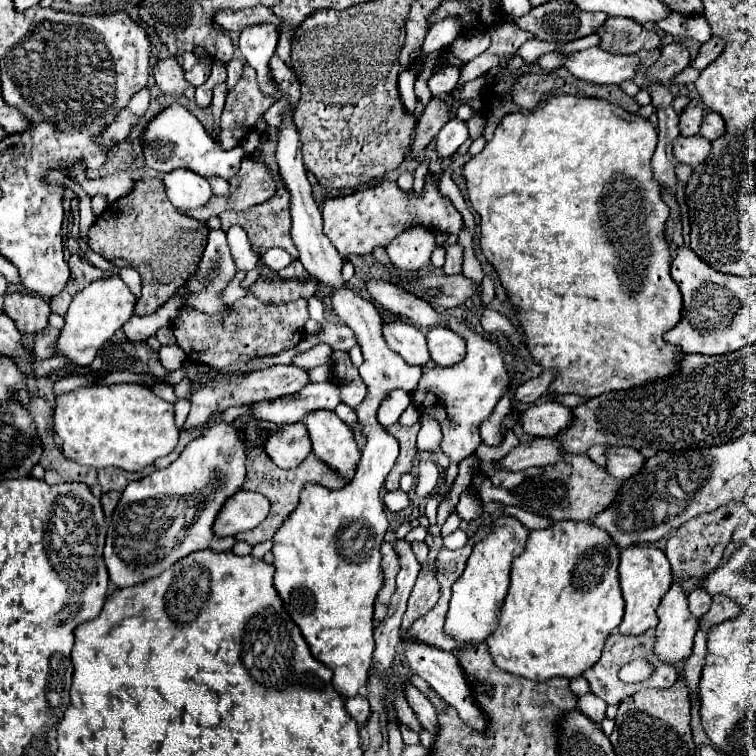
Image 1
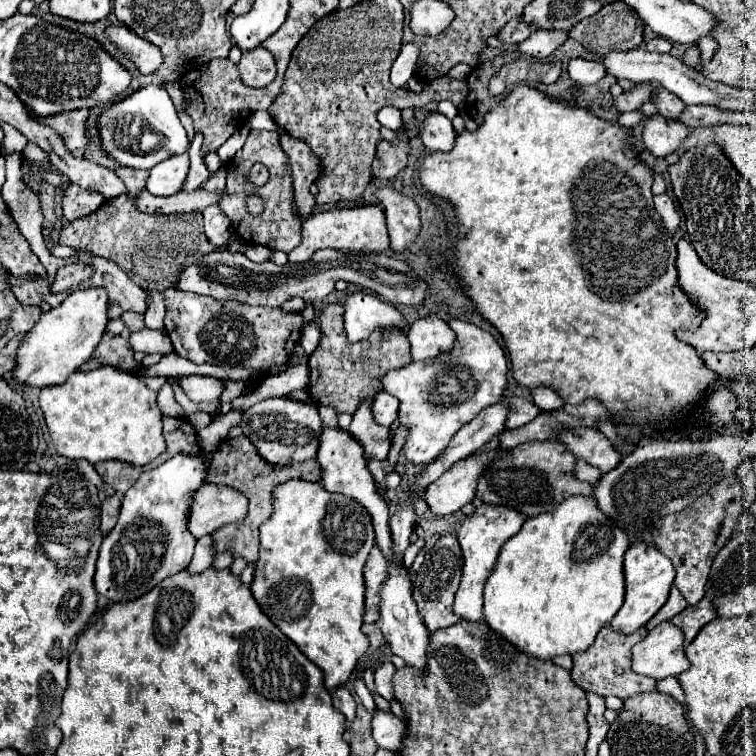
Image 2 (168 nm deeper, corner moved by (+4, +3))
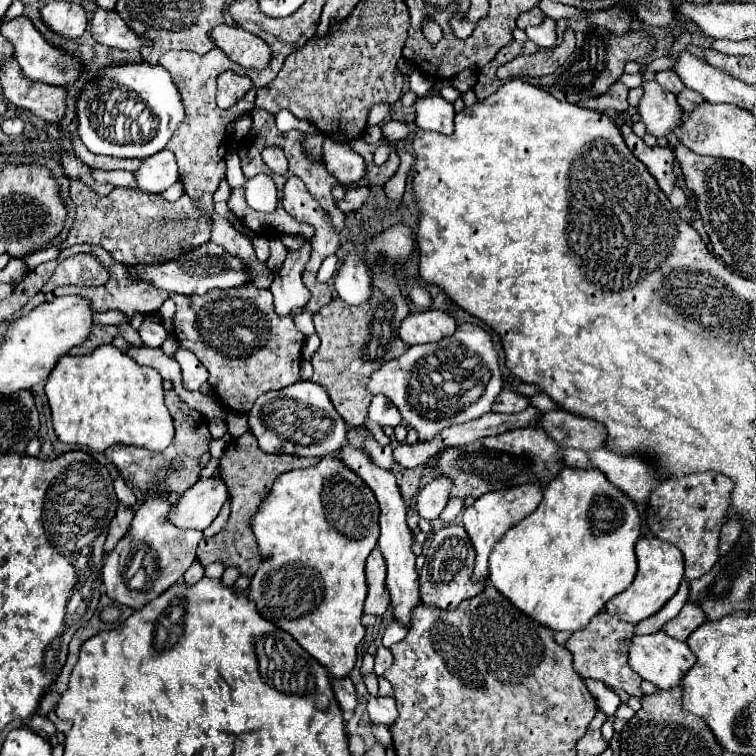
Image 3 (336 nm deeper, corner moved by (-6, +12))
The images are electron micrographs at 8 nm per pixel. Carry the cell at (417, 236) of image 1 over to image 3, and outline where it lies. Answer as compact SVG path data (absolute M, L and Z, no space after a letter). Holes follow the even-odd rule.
M327 140L323 144L323 162L327 170L345 186L357 182L365 176L363 158L349 148L349 144L339 144L337 140Z

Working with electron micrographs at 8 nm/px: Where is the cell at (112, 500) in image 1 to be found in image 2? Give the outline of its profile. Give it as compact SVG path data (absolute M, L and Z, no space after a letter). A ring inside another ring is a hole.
M111 495L103 501L103 505L101 505L101 531L103 531L103 535L107 535L113 529L113 525L117 523L119 507L121 507L121 501L117 495Z

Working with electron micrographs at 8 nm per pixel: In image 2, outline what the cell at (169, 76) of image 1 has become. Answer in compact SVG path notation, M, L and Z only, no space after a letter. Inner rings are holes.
M113 25L107 29L107 35L113 43L117 43L117 47L125 53L125 57L139 67L143 75L153 75L163 65L161 51L153 43L131 33L127 27Z

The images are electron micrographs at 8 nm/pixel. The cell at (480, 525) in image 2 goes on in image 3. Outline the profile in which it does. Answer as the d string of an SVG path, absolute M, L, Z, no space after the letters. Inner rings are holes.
M525 484L519 488L507 488L507 490L499 490L499 492L487 492L481 498L477 498L469 508L463 510L463 528L467 530L473 548L477 552L477 560L475 560L475 572L473 572L473 580L479 582L485 576L489 576L489 554L493 544L519 520L523 520L527 514L531 514L539 502L543 498L543 488L539 488L539 484Z

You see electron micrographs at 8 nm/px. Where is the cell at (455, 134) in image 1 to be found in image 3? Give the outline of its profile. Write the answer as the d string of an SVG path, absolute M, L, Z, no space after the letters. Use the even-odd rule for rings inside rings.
M423 96L415 102L415 124L423 130L451 134L455 130L453 104L443 100L441 96Z

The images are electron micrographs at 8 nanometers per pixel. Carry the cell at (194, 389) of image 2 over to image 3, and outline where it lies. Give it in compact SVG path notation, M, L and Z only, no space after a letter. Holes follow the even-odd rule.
M181 348L175 352L175 360L179 362L179 366L183 370L183 388L185 390L199 390L199 386L203 382L207 382L207 370L195 358L195 354Z

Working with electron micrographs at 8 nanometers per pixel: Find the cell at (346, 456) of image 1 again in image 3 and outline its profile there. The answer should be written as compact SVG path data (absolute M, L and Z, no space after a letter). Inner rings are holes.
M347 444L343 448L343 452L339 454L339 458L355 472L359 474L367 484L369 488L373 490L377 502L379 502L379 508L381 508L381 518L379 518L379 526L381 526L381 536L379 536L379 550L383 552L385 556L385 562L387 562L387 590L391 594L391 606L393 606L393 616L403 622L403 624L409 624L409 618L411 618L411 610L419 604L419 574L415 572L415 554L411 552L411 542L413 542L413 536L411 536L411 530L405 522L405 512L407 512L407 506L399 494L399 488L397 488L397 482L395 482L395 476L393 472L389 470L383 470L379 466L375 466L369 456L361 450L361 448L353 448L351 444Z

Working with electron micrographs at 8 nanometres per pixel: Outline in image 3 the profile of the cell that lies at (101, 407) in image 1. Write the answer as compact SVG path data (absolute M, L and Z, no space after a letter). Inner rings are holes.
M113 344L85 356L61 356L45 384L57 440L91 452L105 452L113 444L163 452L173 438L173 420L163 402L161 382L155 368L139 366Z

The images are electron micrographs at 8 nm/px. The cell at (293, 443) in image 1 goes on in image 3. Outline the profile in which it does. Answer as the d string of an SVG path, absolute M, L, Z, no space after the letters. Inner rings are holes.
M299 382L283 390L269 390L257 398L247 414L251 434L257 438L259 448L269 454L295 454L295 456L325 456L339 454L347 446L347 424L335 412L327 392L315 382Z

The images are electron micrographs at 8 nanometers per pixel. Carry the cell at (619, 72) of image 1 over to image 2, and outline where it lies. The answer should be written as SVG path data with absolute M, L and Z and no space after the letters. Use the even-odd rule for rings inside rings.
M637 47L633 51L611 51L611 53L601 57L601 63L603 63L607 75L611 75L615 79L629 79L633 83L649 81L649 83L663 85L665 89L675 93L685 105L707 103L707 105L715 105L715 107L719 107L723 111L753 111L755 109L755 95L753 95L753 91L735 89L735 87L727 87L723 83L709 81L699 71L695 71L689 65L685 65L677 57L671 57L669 53L661 55L661 53L651 53L651 51L643 49L643 47Z

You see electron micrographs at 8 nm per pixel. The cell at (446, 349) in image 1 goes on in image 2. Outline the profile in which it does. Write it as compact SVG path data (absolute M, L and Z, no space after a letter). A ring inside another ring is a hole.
M435 315L417 319L409 327L407 337L411 343L411 355L415 361L433 359L433 357L449 351L455 343L453 329Z

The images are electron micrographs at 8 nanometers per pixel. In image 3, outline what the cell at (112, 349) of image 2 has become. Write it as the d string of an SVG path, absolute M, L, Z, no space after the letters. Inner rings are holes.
M93 326L93 330L91 330L89 338L85 340L85 344L79 346L79 348L73 348L71 354L89 354L89 352L93 352L97 346L113 342L115 336L119 336L117 326Z

